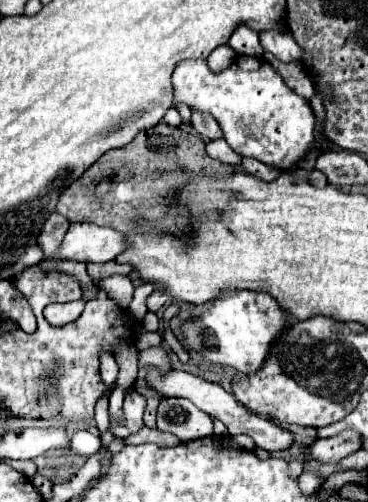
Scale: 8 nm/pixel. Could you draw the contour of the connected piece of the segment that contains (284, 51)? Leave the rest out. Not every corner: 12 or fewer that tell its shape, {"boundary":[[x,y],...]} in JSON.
{"boundary":[[287,30],[261,32],[261,46],[281,62],[301,62]]}

